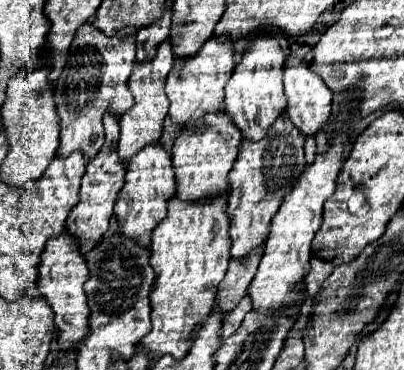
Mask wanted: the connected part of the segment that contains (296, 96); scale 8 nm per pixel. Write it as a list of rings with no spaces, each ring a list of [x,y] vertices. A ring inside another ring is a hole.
[[[287,57],[287,63],[283,67],[283,83],[285,83],[285,95],[287,95],[287,115],[289,119],[301,129],[303,135],[317,133],[325,121],[331,115],[331,89],[325,85],[321,75],[317,75],[311,65],[303,57]]]

